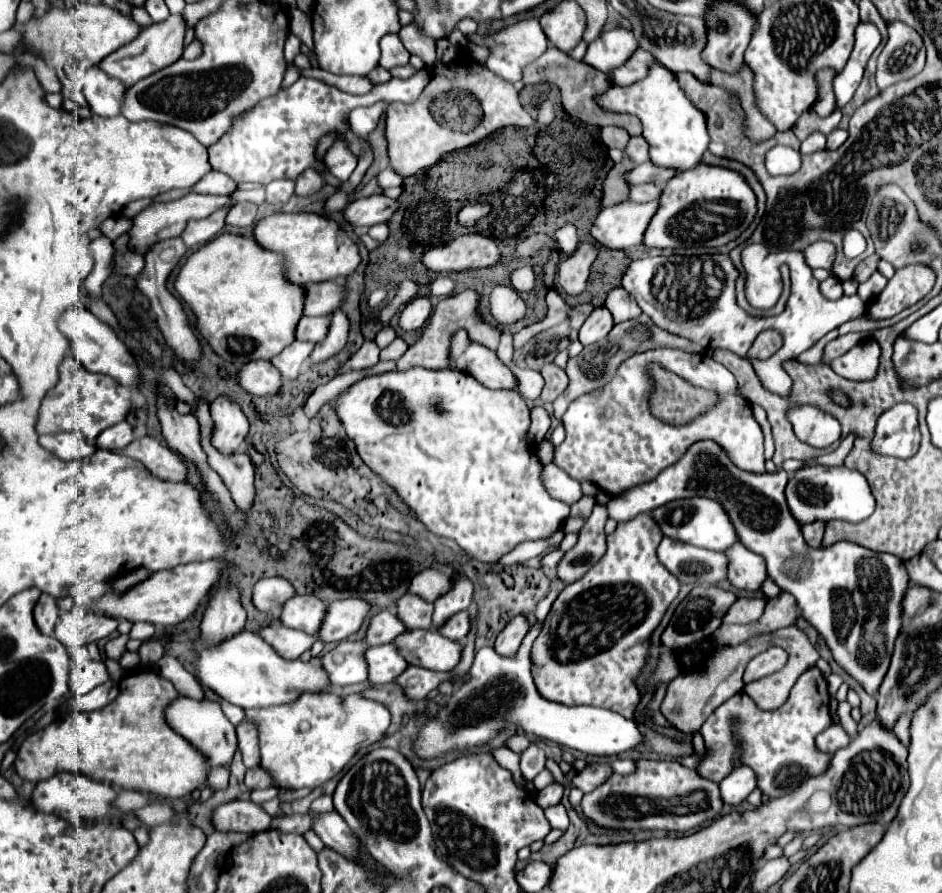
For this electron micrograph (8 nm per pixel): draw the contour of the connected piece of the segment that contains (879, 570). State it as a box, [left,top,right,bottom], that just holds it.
[607,440,909,696]

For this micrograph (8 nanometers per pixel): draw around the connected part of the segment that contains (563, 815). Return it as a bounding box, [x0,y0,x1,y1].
[545,804,569,832]

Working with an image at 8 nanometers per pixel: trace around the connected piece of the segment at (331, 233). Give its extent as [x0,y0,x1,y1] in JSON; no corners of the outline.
[253,212,361,284]

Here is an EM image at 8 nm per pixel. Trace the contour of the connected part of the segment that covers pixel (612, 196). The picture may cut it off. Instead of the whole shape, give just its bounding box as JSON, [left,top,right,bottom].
[603,156,635,206]

